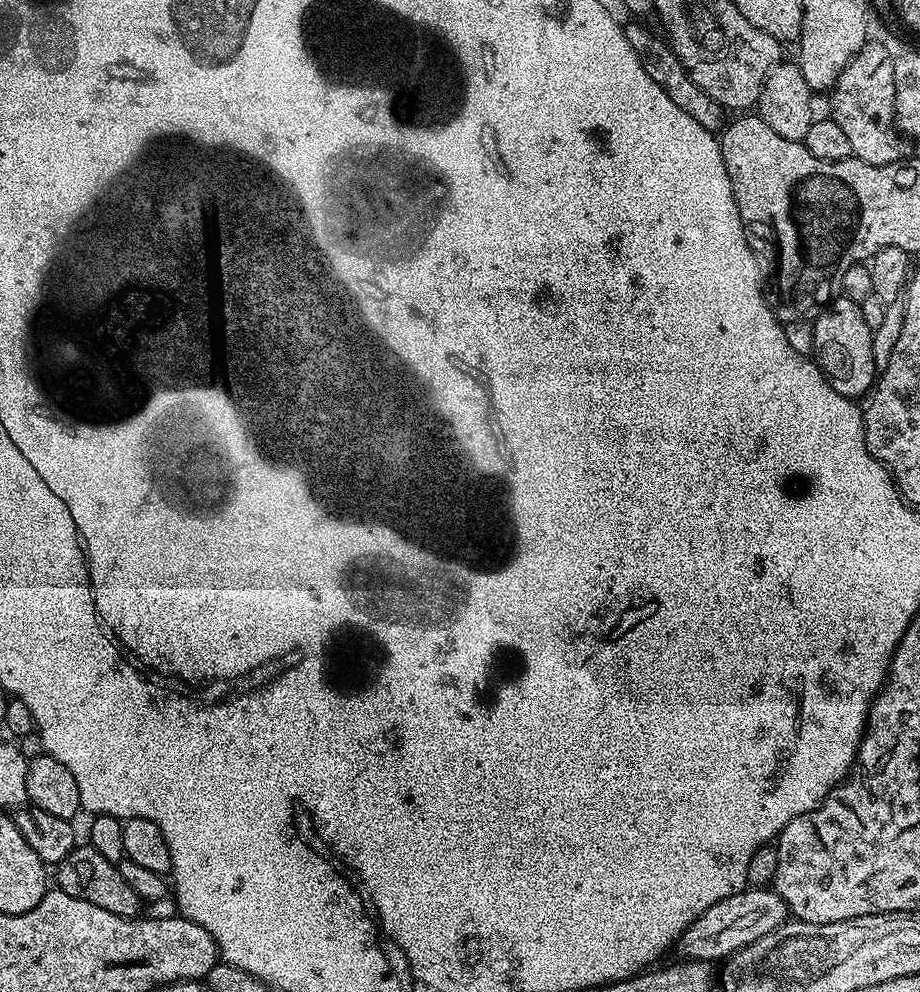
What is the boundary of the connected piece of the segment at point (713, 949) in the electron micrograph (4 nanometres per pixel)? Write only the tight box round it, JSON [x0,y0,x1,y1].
[678,887,790,962]

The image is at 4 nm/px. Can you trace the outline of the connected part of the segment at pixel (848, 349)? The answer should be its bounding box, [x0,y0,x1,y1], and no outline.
[812,294,878,398]

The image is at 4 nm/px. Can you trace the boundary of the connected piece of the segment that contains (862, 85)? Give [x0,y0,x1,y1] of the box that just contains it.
[830,43,898,166]

